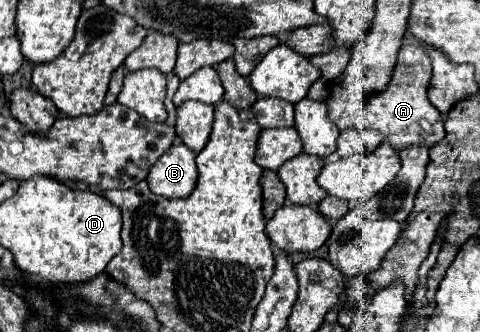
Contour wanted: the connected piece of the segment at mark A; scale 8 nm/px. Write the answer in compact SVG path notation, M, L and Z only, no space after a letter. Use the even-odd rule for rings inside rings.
M418 42L404 44L400 48L398 62L394 66L394 74L392 74L392 82L390 82L390 84L398 84L398 88L396 90L388 88L380 96L372 96L368 100L366 110L362 112L362 116L358 116L356 128L348 128L348 130L340 132L338 150L336 150L338 156L360 154L360 152L364 152L364 146L366 146L366 152L374 152L386 140L392 144L394 150L402 150L402 148L408 148L414 144L430 148L436 142L440 142L444 136L442 114L428 100L430 80L432 80L432 62L430 62L428 54L424 52L422 44L418 44ZM356 130L360 132L362 140Z

